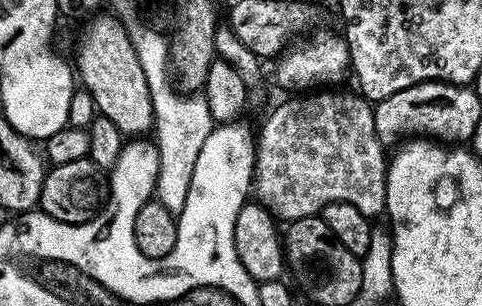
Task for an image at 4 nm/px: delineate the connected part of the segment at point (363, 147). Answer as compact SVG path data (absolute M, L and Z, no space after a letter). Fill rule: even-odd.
M321 89L316 93L301 93L296 97L289 97L286 103L281 103L269 116L265 119L261 131L256 136L257 140L257 164L253 170L253 186L255 188L256 202L262 203L278 220L292 221L299 217L307 217L308 215L318 214L322 208L329 203L350 203L355 205L355 209L359 209L359 213L370 217L379 217L385 215L385 172L387 170L387 151L379 141L379 137L375 133L375 117L373 116L374 104L360 94L352 93L348 95L345 91L337 91L341 89Z

